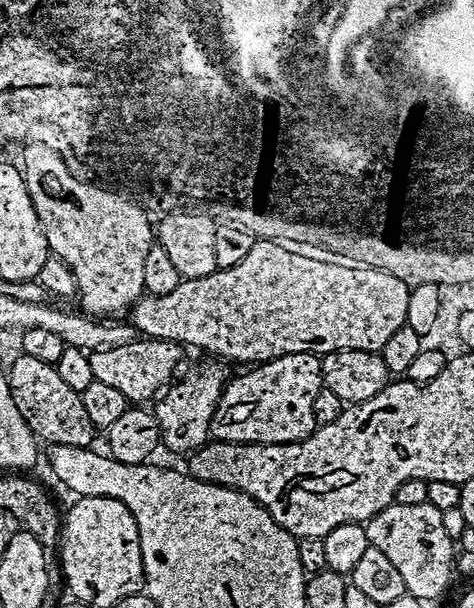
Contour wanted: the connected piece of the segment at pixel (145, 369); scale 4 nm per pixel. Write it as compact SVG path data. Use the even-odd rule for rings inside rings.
M140 336L130 344L122 344L120 348L91 352L88 359L90 366L94 368L97 382L118 388L118 392L122 392L122 396L126 396L129 403L144 404L147 403L144 402L147 398L155 399L177 377L180 353L181 347L175 342L163 342L160 338Z

